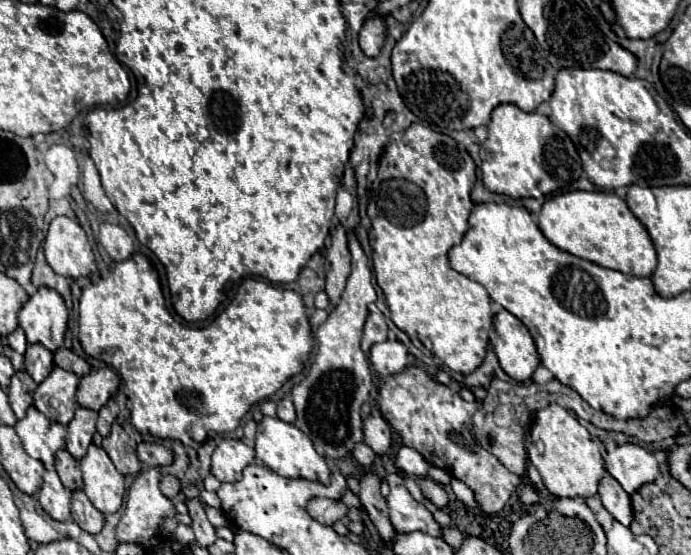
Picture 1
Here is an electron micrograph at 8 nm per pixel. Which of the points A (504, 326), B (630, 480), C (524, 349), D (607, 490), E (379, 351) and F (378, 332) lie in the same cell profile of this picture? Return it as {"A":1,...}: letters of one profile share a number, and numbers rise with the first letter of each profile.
{"A":1,"B":2,"C":1,"D":3,"E":4,"F":5}

